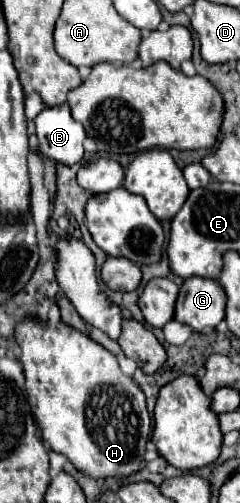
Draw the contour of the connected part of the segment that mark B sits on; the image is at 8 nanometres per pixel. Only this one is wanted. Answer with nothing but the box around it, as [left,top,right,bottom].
[37,104,85,164]

